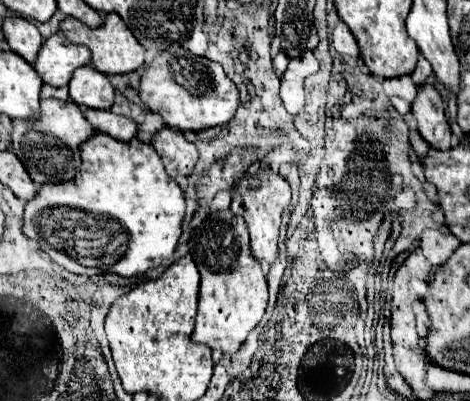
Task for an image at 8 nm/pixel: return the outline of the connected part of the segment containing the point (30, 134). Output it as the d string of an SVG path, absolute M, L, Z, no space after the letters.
M41 99L41 111L35 119L13 119L13 153L25 165L29 177L35 183L61 183L71 181L75 171L81 167L79 159L79 145L93 135L93 127L85 121L81 109L73 101L59 101L59 99Z

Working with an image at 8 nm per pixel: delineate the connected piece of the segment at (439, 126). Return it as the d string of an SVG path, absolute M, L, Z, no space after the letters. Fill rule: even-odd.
M429 83L417 85L417 97L411 101L411 115L417 121L421 137L435 149L451 147L451 129L445 117L445 103Z

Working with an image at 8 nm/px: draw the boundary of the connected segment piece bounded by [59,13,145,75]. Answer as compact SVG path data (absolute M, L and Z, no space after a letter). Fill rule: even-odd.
M107 13L103 17L103 25L97 29L87 27L85 23L73 19L73 17L65 17L61 21L61 33L73 41L73 43L83 43L91 49L91 65L105 73L105 75L117 75L117 73L131 73L139 67L145 65L145 49L143 45L133 37L133 33L129 33L127 25L121 21L121 17L117 17L117 13Z

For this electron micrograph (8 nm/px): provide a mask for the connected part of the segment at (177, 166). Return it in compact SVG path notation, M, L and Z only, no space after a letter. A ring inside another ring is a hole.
M165 127L153 135L151 145L163 159L163 165L171 177L191 175L199 153L197 147L191 141L187 141L179 131Z

